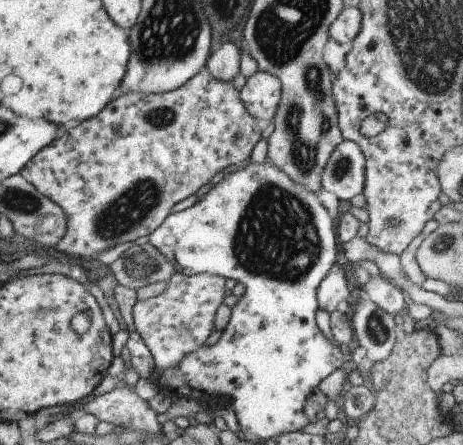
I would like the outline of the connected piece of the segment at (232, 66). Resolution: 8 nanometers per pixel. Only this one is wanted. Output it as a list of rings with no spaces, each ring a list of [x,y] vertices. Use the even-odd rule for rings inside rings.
[[[222,42],[220,47],[206,58],[205,68],[208,70],[208,75],[218,81],[231,83],[239,73],[238,54],[238,49],[232,42]]]

